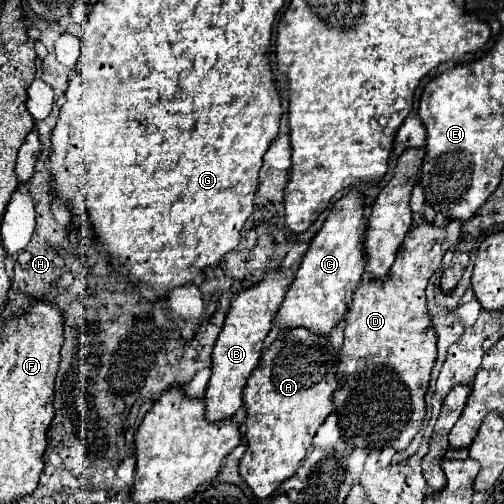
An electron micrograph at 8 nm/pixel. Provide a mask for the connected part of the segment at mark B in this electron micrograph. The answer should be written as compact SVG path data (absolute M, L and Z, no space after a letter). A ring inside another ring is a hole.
M293 270L267 272L267 276L253 288L239 292L227 312L225 324L217 336L213 354L211 354L211 378L205 390L205 418L209 422L221 422L231 418L241 408L241 394L247 384L247 378L255 370L261 358L261 346L271 330L271 320L279 310L279 304L285 298L285 292L293 280Z

